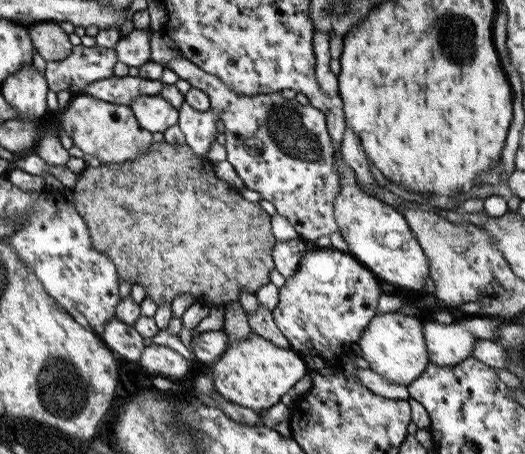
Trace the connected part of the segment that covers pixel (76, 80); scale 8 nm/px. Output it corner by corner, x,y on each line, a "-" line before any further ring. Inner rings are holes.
99,45
72,46
71,54
60,61
46,61
45,78
53,92
68,90
79,94
89,84
113,78
118,56
115,49

